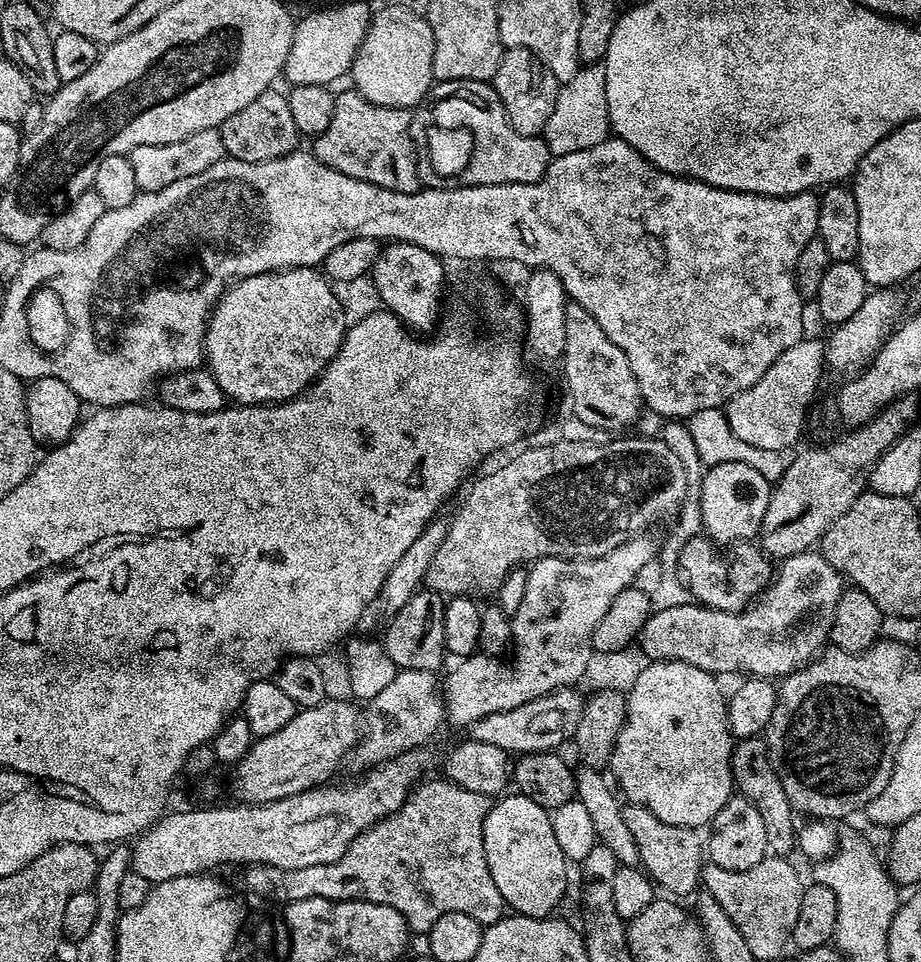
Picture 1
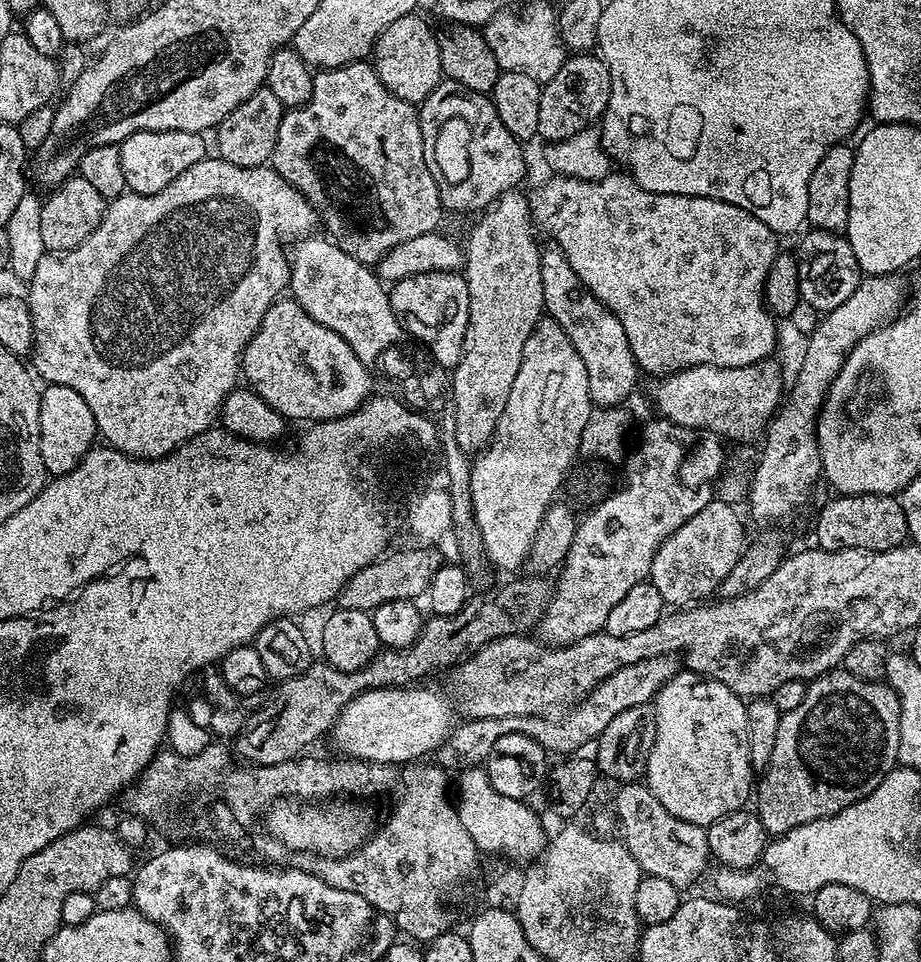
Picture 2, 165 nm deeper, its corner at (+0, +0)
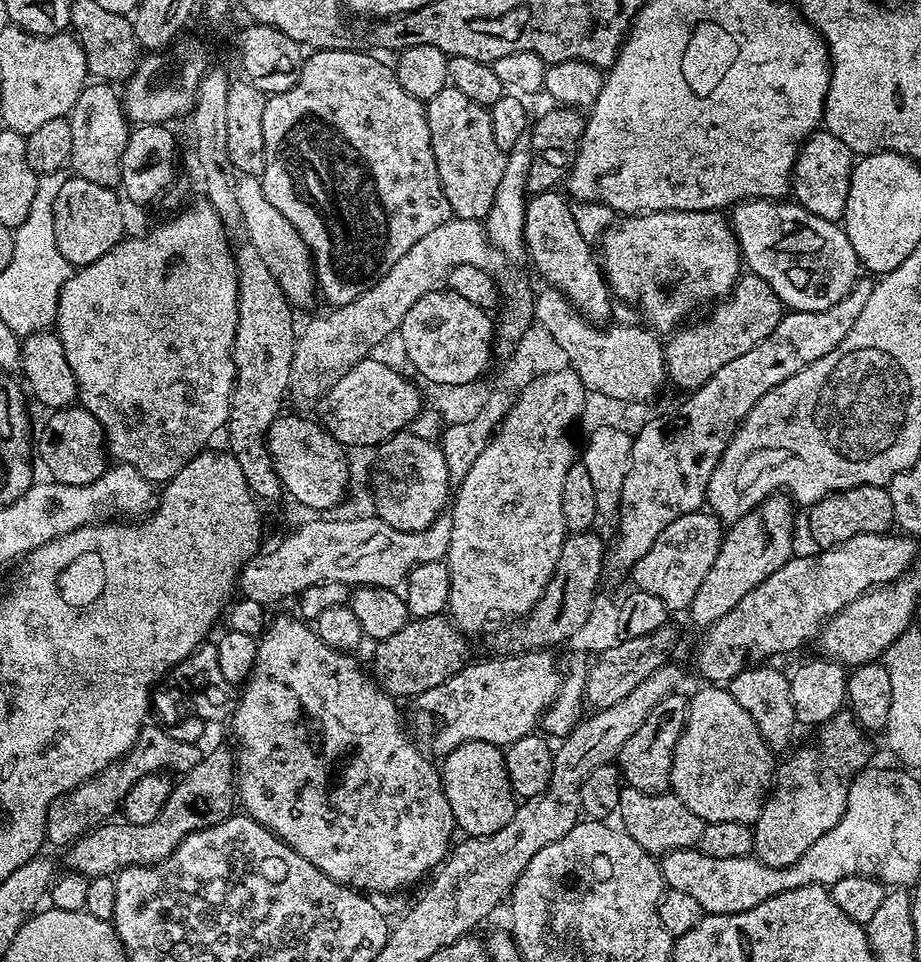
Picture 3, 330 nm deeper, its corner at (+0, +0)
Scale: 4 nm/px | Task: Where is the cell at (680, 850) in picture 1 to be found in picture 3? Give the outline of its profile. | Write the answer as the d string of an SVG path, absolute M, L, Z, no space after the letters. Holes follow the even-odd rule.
M627 786L621 787L620 790L619 816L621 820L619 823L624 832L630 834L630 838L634 838L634 842L638 842L642 850L652 853L657 858L666 852L697 847L706 823L670 790L658 794L646 794L642 790Z

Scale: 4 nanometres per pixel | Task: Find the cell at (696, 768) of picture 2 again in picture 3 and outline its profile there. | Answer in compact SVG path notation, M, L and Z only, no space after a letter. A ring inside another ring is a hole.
M704 687L708 688L700 688L690 696L688 721L674 750L670 791L679 800L686 802L686 807L694 810L698 818L709 824L742 822L749 826L755 825L774 783L774 753L764 745L764 739L758 734L758 726L752 721L750 714L746 714L746 710L742 710L742 706L734 702L727 687Z

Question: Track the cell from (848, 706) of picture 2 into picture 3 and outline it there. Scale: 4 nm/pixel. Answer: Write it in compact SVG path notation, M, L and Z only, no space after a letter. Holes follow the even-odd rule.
M851 711L837 712L825 724L819 725L817 732L820 733L816 736L816 744L797 747L787 757L789 760L775 769L768 799L752 828L755 859L771 868L785 868L798 862L798 858L802 858L802 854L806 854L806 850L826 834L826 830L838 826L846 810L848 787L857 774L869 767L871 760L868 759L872 756L869 733Z

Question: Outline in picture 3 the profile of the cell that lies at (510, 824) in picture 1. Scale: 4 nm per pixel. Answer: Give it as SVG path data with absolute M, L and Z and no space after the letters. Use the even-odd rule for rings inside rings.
M471 740L443 757L444 793L461 833L464 831L468 836L489 836L510 822L518 797L512 790L504 754L505 749L501 745Z

